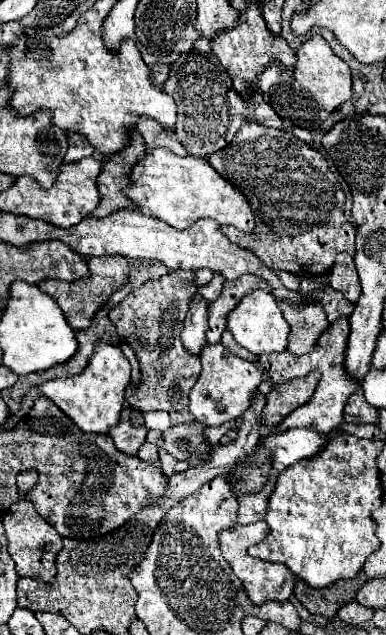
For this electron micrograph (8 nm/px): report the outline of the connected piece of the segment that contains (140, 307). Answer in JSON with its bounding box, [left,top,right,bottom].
[110,270,200,412]

